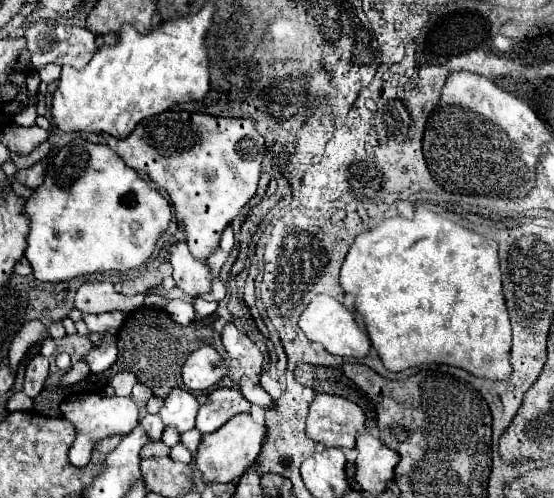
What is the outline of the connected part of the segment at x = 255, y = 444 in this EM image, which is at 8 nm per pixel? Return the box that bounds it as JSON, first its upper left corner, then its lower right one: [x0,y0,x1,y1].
[198,414,268,482]

